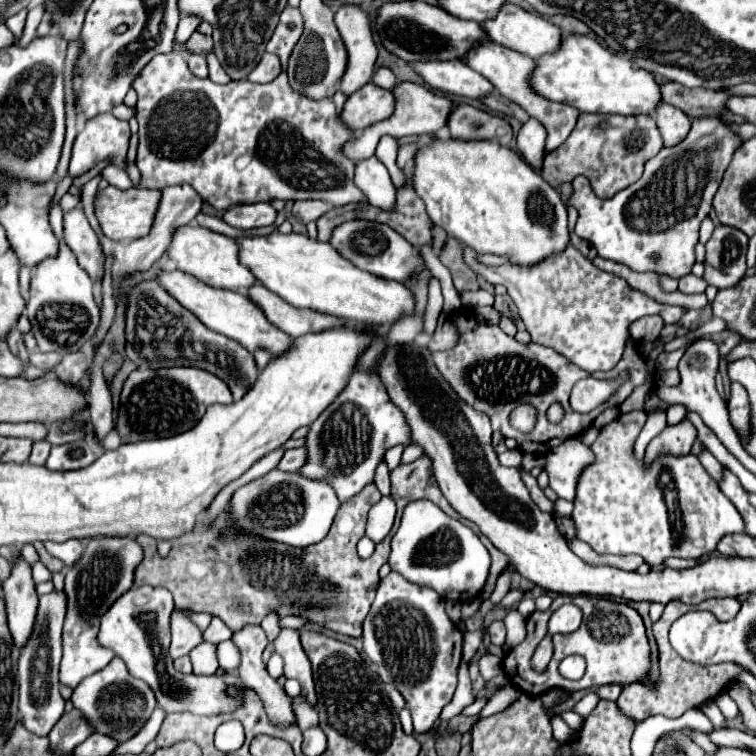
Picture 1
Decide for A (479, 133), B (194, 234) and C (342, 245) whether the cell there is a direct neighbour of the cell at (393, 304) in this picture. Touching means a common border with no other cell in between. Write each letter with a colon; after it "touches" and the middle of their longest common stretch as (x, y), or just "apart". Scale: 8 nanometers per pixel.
A: apart
B: touches (244, 264)
C: touches (362, 268)

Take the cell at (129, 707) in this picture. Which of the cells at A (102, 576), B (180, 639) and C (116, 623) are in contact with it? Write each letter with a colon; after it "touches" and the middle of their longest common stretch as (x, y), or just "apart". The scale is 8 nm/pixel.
A: touches (94, 672)
B: apart
C: touches (144, 681)

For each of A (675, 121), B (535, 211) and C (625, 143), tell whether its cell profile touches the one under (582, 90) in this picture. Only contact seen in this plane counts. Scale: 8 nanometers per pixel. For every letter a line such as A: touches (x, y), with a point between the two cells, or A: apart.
A: touches (657, 108)
B: apart
C: touches (616, 114)

